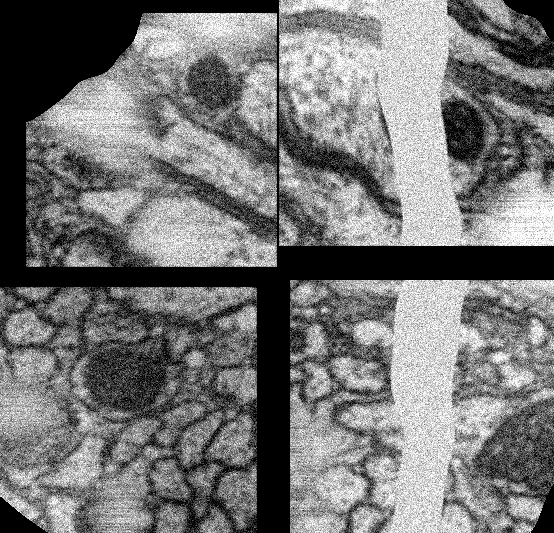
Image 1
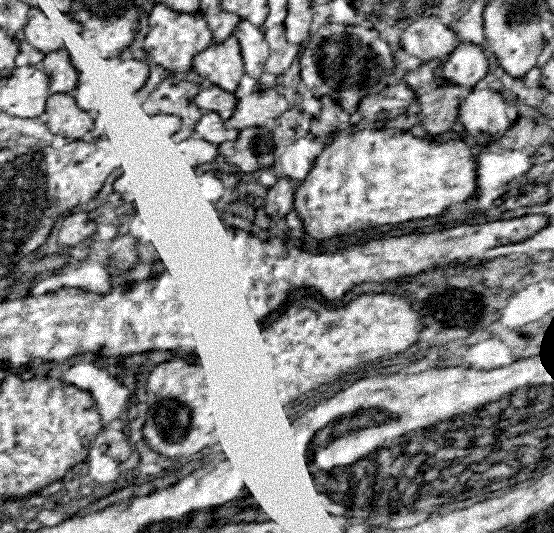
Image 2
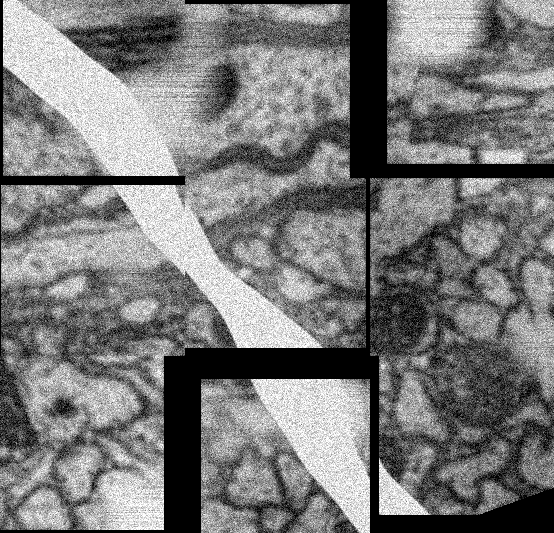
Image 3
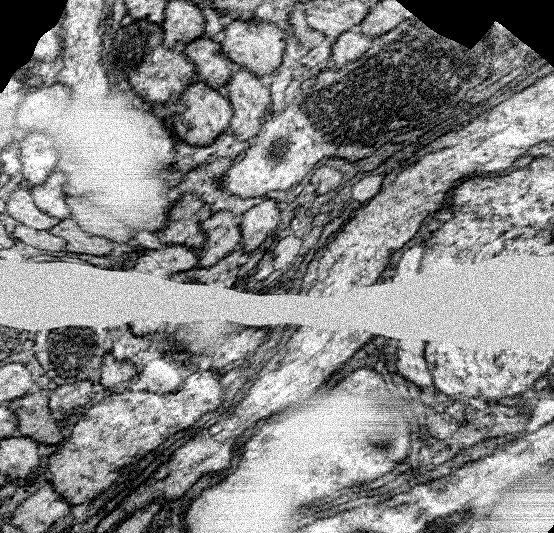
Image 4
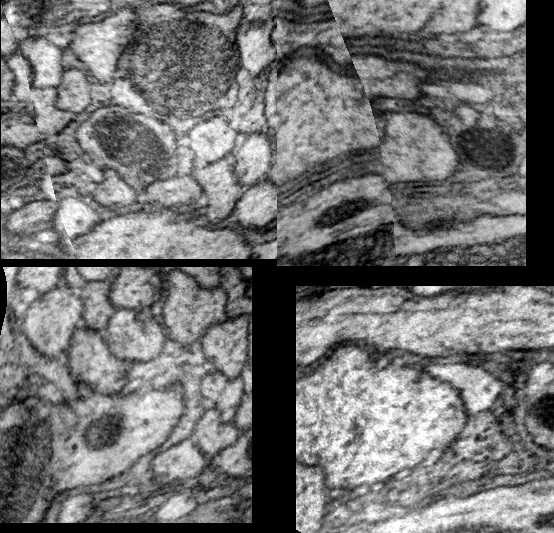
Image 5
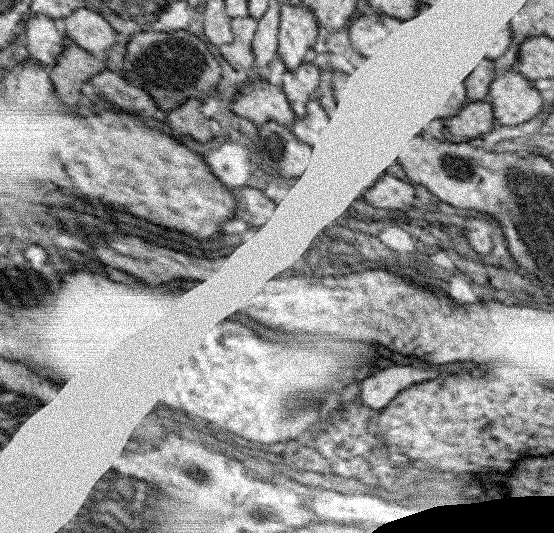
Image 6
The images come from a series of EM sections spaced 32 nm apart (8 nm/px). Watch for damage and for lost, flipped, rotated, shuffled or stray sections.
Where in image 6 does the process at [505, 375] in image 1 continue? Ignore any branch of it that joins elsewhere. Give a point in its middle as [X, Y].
[480, 234]

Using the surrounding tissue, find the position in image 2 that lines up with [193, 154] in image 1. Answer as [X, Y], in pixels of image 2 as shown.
[461, 244]

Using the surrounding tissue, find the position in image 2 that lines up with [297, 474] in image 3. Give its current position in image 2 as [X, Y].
[256, 52]

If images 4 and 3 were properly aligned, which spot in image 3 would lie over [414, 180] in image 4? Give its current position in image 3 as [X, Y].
[36, 263]

